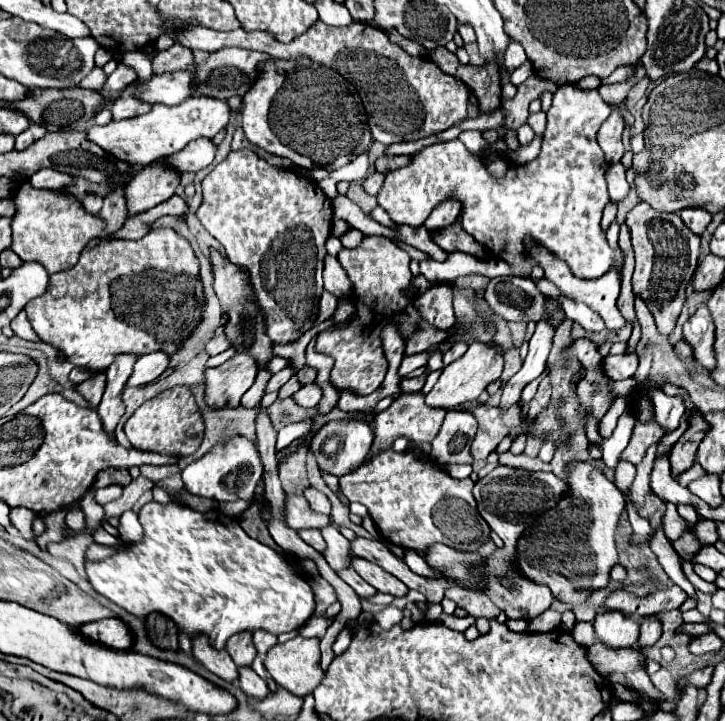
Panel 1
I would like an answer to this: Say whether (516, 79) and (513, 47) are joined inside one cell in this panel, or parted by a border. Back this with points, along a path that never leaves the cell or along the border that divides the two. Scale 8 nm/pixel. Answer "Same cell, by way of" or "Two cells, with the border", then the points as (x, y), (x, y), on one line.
Two cells, with the border (511, 74), (514, 72), (514, 70), (516, 70), (524, 62), (528, 60)

